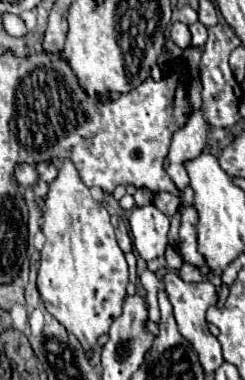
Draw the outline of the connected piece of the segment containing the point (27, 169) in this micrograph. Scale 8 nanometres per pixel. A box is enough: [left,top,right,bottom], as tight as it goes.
[16,165,38,187]

